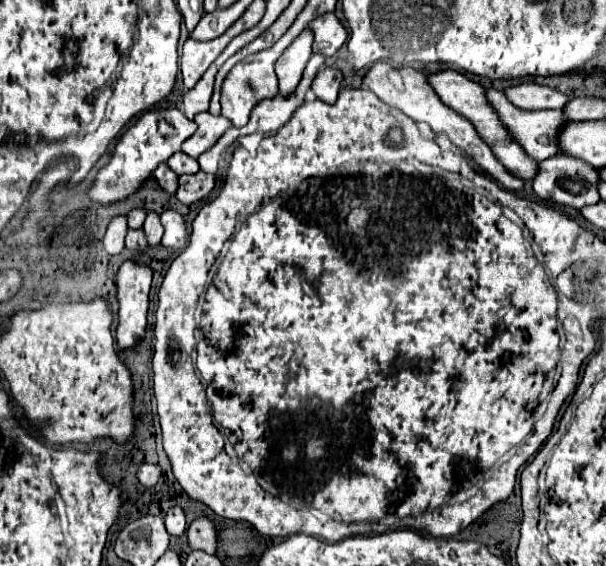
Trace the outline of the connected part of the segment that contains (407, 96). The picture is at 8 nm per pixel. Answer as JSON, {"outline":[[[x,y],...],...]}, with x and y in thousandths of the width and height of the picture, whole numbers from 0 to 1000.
{"outline":[[[622,108],[622,111],[609,122],[606,136],[599,140],[599,154],[609,157],[609,161],[616,161],[632,182],[658,193],[662,200],[668,200],[668,203],[678,207],[682,214],[688,214],[688,217],[705,217],[705,221],[715,228],[718,239],[738,239],[741,249],[744,249],[751,260],[757,260],[764,270],[771,270],[797,302],[804,302],[804,306],[807,306],[820,323],[827,323],[833,334],[853,337],[853,334],[863,330],[866,320],[856,316],[856,313],[850,313],[850,309],[843,309],[843,306],[820,284],[820,277],[814,274],[814,267],[807,263],[807,256],[804,256],[800,249],[794,249],[794,242],[790,242],[787,228],[777,221],[777,214],[767,210],[767,207],[761,207],[761,203],[757,203],[754,196],[748,196],[744,189],[731,186],[731,178],[721,171],[721,164],[715,161],[715,154],[708,150],[705,136],[701,136],[695,125],[678,122],[678,118],[649,122],[649,118],[645,118],[642,111],[635,111],[635,108]]]}

